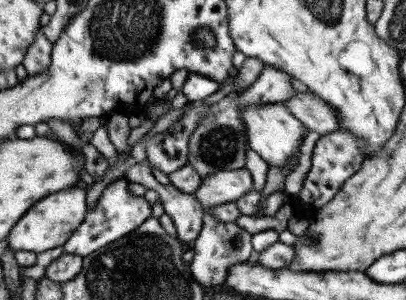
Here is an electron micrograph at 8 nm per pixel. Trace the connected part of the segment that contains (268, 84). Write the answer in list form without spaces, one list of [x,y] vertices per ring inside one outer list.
[[[265,66],[258,80],[239,96],[240,111],[248,105],[289,101],[298,93],[289,81],[291,77],[279,68]]]

